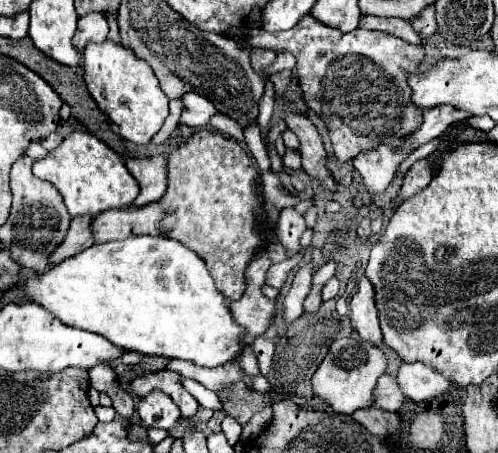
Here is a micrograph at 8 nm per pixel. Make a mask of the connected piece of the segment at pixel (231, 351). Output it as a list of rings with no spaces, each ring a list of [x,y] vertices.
[[[131,236],[121,242],[95,244],[53,266],[47,274],[25,282],[25,292],[33,302],[51,310],[61,322],[101,334],[123,350],[147,356],[177,358],[203,368],[217,368],[239,358],[247,344],[245,328],[235,322],[229,300],[215,288],[203,258],[181,242],[163,236]]]

